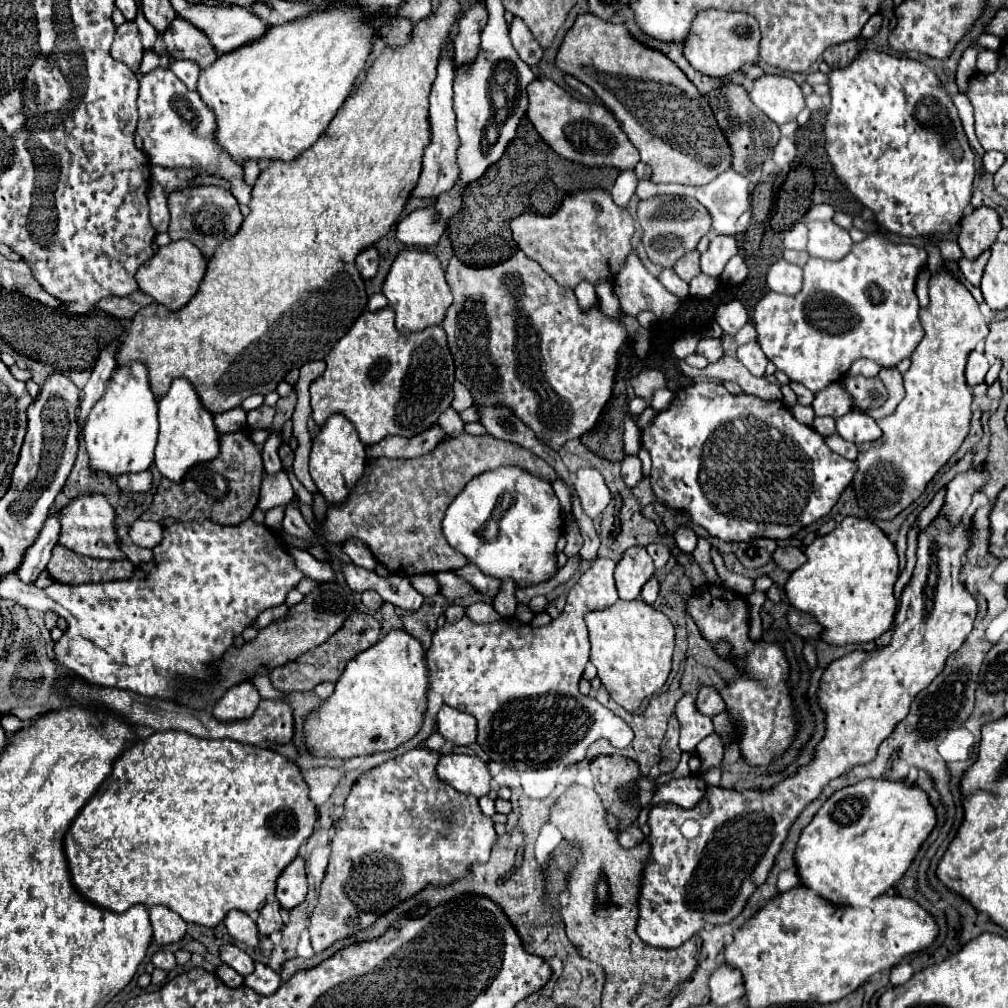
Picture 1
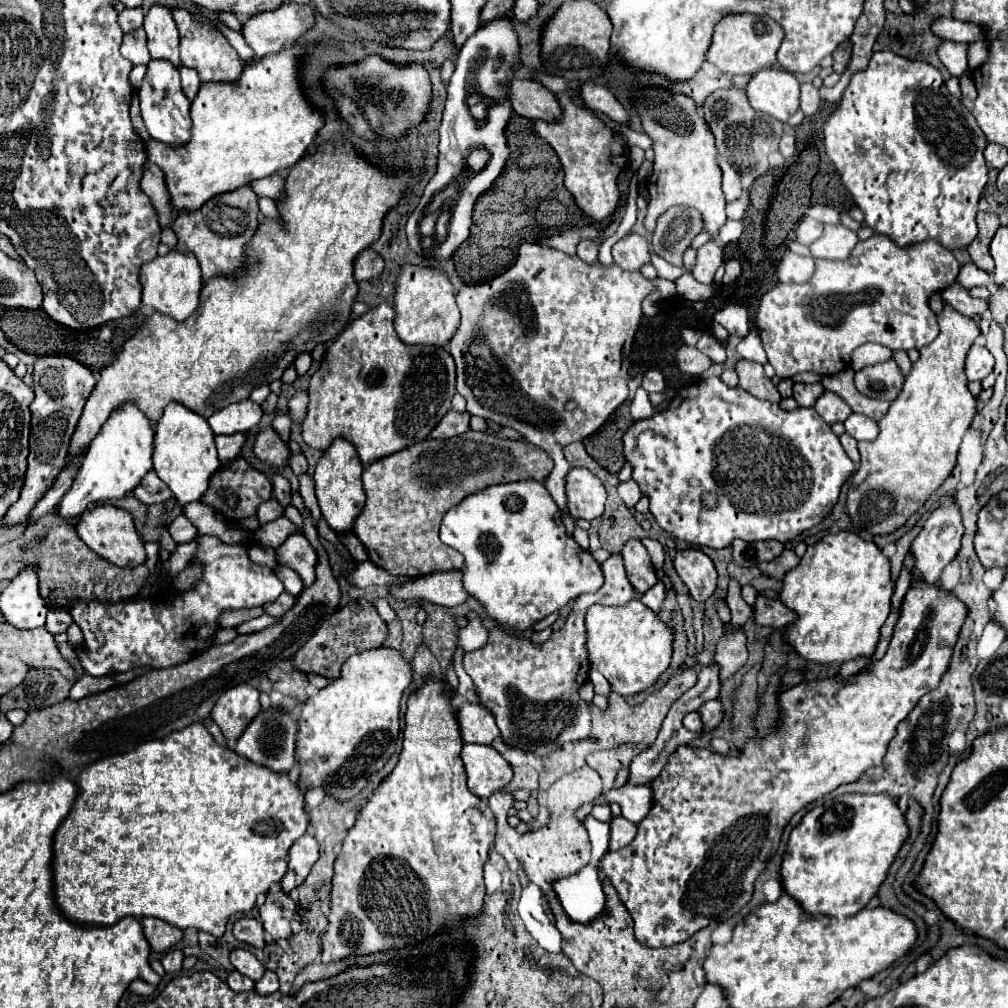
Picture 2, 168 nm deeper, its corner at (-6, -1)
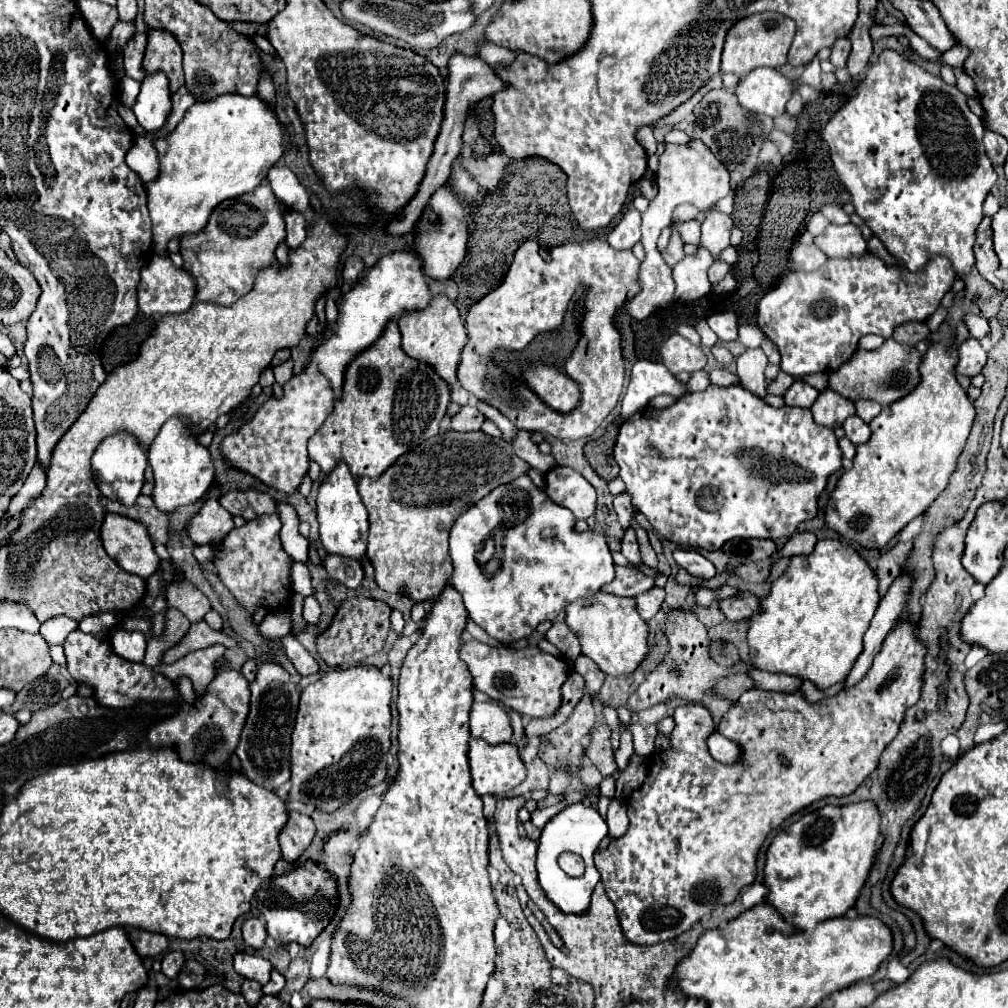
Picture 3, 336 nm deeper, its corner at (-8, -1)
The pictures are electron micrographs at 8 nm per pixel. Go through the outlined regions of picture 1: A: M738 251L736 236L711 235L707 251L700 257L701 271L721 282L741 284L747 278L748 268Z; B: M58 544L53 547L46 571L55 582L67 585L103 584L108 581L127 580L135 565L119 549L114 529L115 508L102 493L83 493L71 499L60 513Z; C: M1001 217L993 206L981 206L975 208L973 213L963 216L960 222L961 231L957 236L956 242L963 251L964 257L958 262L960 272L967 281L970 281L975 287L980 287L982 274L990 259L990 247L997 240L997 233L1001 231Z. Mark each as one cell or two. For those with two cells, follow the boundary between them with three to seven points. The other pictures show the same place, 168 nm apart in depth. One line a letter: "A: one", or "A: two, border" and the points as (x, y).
A: two, border (738, 254), (735, 254), (726, 263), (719, 278)
B: two, border (57, 544), (92, 558), (124, 558)
C: two, border (989, 249), (986, 248), (980, 254), (970, 259), (964, 257)

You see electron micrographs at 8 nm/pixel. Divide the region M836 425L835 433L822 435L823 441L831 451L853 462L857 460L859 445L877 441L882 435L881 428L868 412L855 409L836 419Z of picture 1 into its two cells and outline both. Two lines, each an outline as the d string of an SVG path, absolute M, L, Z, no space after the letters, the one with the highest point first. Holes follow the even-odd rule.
M855 409L847 413L847 416L836 419L836 425L836 433L855 446L877 441L882 435L881 428L868 412L862 413Z
M833 433L831 435L822 435L823 441L825 441L825 445L838 453L845 459L850 459L850 461L856 462L858 456L858 446L855 446L851 441L847 441L840 437L838 433Z

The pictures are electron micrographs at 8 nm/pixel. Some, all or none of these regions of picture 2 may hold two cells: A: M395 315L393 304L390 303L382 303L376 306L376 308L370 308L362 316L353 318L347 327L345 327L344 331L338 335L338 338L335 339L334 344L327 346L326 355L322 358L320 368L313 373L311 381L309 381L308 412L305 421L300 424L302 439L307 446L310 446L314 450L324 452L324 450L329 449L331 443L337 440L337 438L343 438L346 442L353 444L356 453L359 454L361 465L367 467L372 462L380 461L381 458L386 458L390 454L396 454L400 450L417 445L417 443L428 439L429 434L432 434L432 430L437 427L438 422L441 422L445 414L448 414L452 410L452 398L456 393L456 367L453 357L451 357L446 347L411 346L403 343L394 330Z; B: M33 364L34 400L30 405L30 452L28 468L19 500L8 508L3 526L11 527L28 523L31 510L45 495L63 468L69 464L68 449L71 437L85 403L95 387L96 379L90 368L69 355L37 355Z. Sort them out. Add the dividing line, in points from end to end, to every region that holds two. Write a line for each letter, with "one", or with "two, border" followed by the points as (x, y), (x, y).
A: one
B: one

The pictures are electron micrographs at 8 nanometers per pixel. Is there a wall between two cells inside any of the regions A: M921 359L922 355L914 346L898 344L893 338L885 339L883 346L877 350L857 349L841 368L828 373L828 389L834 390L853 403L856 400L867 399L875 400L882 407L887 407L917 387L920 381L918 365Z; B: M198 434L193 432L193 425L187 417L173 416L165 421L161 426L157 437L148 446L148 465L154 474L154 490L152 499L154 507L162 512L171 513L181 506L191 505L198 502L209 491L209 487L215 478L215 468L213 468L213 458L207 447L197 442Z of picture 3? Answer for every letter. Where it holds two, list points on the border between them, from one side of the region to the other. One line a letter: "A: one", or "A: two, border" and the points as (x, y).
A: one
B: one

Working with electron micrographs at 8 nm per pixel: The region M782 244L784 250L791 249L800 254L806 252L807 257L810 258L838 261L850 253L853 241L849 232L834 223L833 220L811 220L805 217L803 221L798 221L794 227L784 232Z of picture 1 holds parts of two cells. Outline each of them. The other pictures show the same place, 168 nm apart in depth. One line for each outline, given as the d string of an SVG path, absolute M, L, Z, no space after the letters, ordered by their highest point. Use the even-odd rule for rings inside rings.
M804 218L808 230L807 257L838 261L847 256L853 241L849 232L833 220L811 220Z
M798 221L794 227L786 230L783 236L784 250L791 249L793 252L803 254L806 252L808 242L808 230L803 221Z

